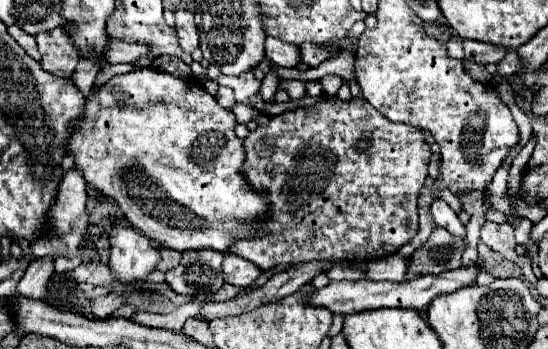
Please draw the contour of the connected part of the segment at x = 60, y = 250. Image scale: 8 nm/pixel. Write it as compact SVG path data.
M72 167L70 171L66 171L62 183L60 183L60 193L58 193L58 201L56 201L56 209L52 209L52 219L56 221L56 237L50 237L48 241L40 241L36 245L30 245L32 255L34 257L74 257L82 245L82 241L86 239L86 231L90 227L90 215L86 211L86 195L88 183L82 175L82 171L78 167Z

